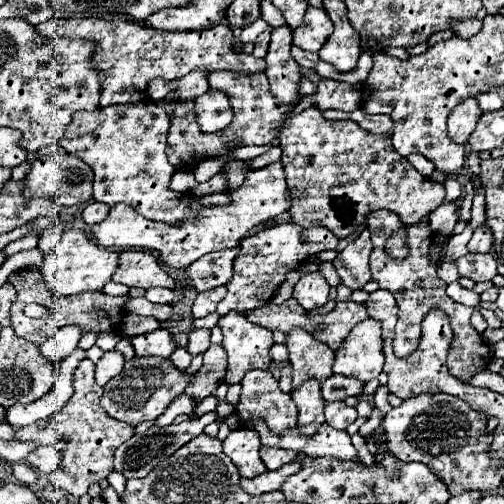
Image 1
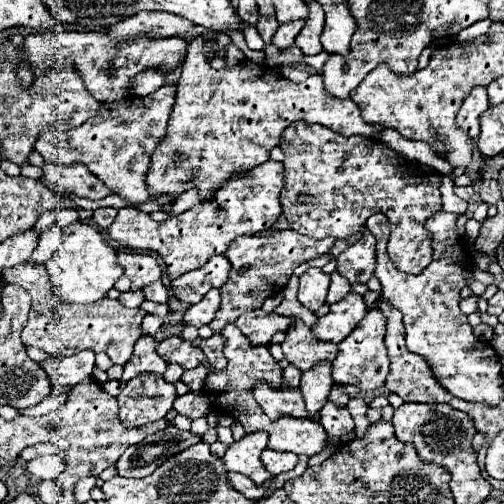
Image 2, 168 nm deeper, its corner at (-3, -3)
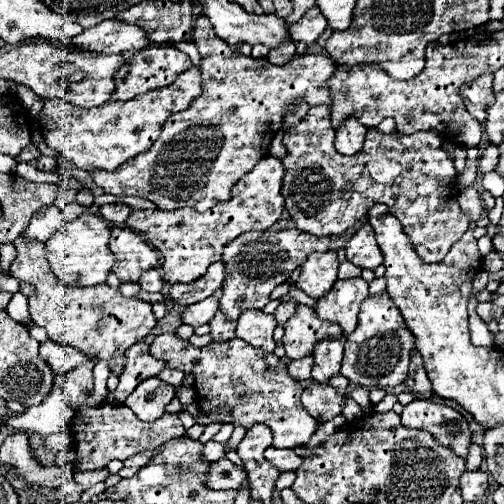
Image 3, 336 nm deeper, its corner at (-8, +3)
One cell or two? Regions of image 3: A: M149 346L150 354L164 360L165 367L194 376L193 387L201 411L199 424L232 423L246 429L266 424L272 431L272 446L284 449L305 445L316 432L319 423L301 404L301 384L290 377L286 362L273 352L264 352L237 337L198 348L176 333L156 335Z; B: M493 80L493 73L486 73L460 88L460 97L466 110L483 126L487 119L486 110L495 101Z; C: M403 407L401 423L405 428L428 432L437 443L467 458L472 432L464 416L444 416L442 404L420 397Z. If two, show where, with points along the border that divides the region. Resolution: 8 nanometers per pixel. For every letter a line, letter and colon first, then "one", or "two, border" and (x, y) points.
A: one
B: one
C: one

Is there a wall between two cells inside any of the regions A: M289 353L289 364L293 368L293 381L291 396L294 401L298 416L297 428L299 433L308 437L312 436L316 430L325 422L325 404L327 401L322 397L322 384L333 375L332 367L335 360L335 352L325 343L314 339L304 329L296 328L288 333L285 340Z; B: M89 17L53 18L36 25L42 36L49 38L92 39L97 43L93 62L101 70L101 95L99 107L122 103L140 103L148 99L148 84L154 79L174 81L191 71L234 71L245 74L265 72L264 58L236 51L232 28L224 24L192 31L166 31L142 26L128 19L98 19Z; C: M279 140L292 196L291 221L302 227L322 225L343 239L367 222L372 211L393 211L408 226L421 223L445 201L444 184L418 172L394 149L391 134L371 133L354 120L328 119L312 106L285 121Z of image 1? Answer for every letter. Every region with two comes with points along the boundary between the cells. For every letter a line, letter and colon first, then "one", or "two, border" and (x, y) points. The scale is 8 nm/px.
A: two, border (321, 385), (315, 378), (309, 378), (293, 390)
B: one
C: one

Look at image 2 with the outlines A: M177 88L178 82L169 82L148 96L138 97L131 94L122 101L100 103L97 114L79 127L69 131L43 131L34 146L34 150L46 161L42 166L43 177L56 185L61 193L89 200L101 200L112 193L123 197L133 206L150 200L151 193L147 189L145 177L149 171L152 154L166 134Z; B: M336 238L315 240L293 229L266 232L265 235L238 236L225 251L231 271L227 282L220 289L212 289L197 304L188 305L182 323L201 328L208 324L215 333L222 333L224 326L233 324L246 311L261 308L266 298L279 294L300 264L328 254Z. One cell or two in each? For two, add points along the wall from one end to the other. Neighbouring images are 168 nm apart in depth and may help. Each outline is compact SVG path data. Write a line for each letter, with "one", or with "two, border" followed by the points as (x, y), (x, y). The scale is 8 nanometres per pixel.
A: two, border (46, 163), (53, 162), (61, 165), (83, 164), (112, 192)
B: two, border (220, 289), (220, 302), (209, 324)

